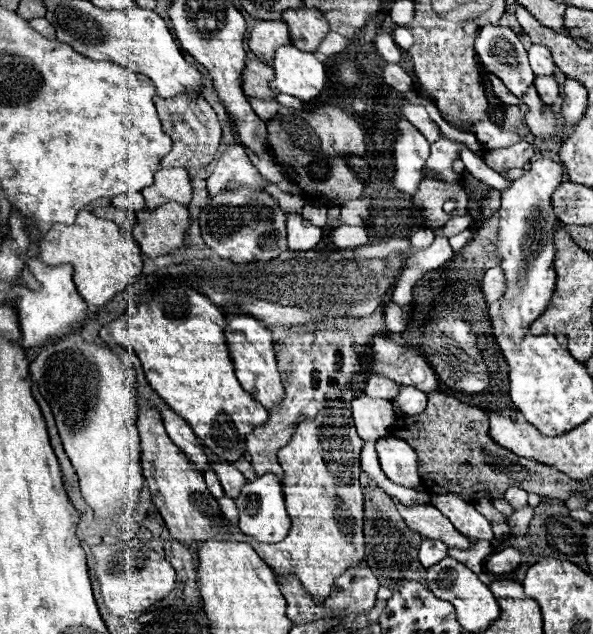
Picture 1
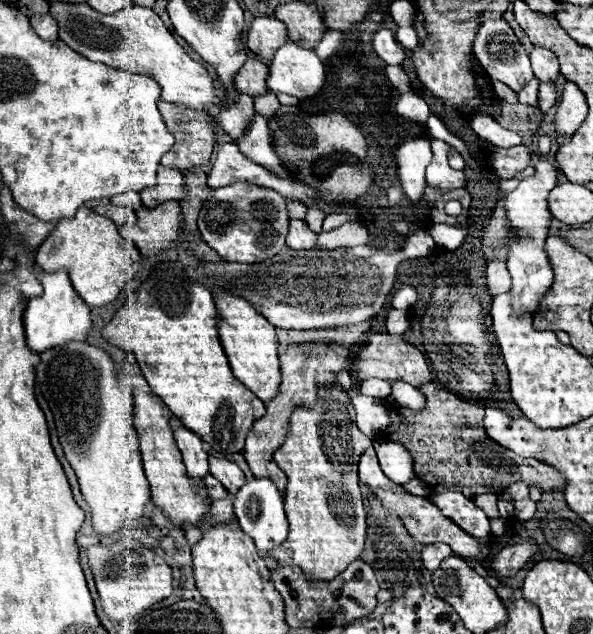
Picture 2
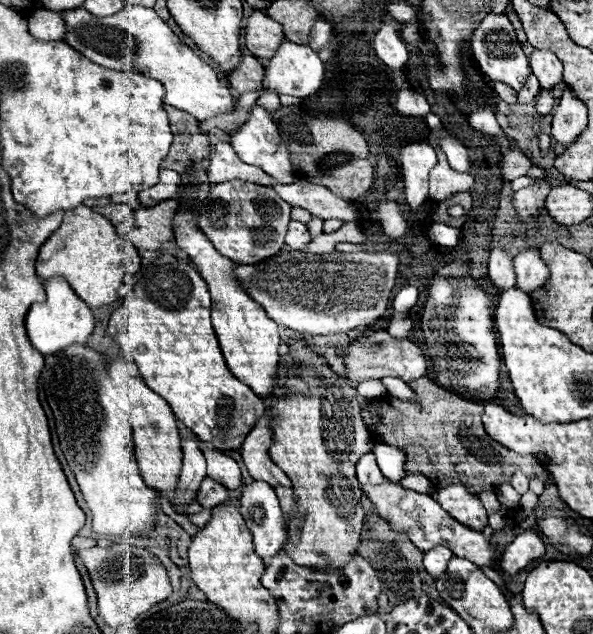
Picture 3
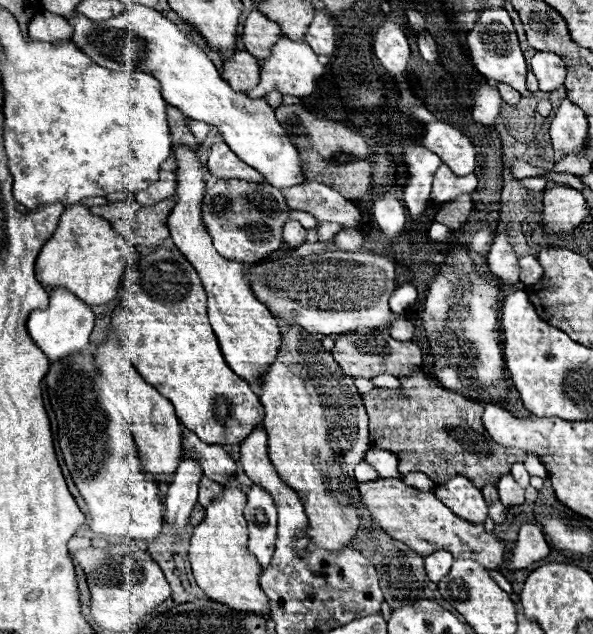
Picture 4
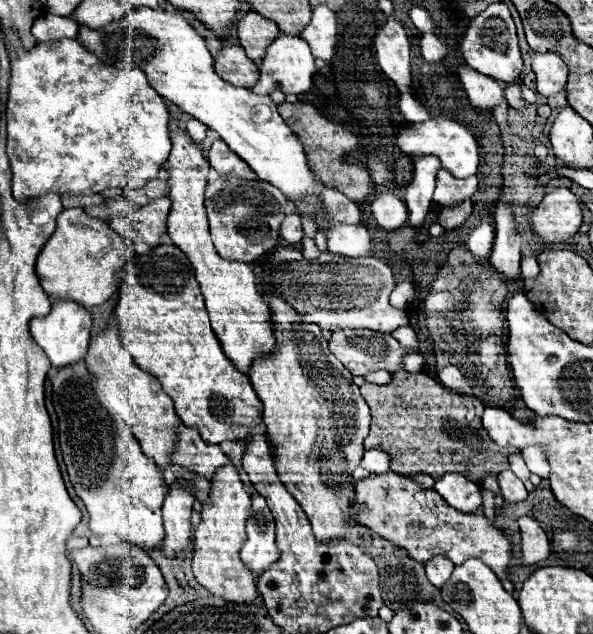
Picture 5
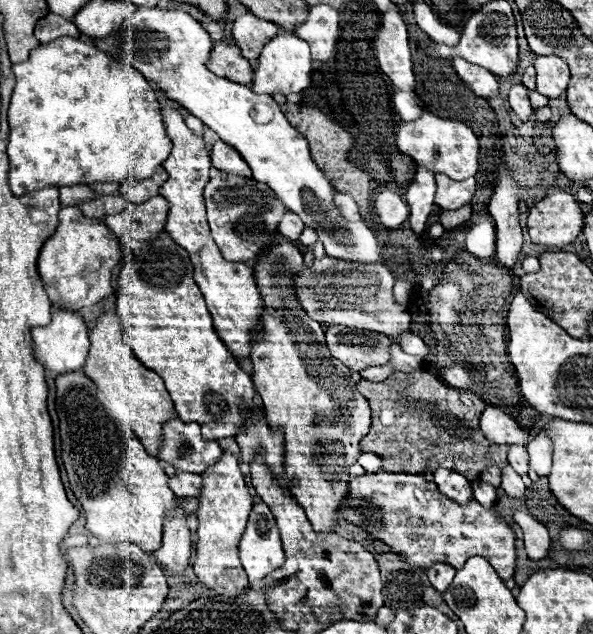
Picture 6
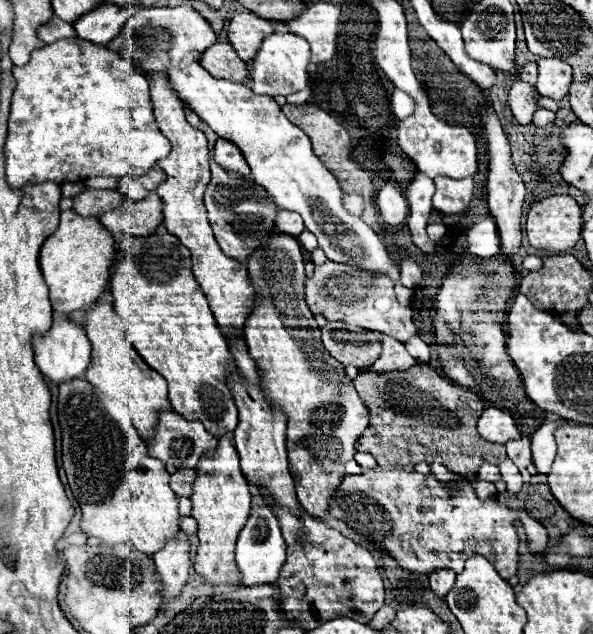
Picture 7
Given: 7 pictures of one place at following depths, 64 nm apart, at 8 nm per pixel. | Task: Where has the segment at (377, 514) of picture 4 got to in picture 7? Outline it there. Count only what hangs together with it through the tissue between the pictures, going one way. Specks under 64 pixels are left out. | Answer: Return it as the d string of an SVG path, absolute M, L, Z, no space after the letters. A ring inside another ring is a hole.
M374 468L364 474L342 478L340 492L330 502L330 514L344 520L358 530L366 540L380 544L402 568L414 574L430 574L434 568L450 568L456 574L462 572L464 562L480 554L488 558L502 578L512 578L518 570L518 536L514 530L514 512L504 508L498 500L478 500L472 482L462 478L454 490L448 490L432 474L418 474L406 470L382 470Z

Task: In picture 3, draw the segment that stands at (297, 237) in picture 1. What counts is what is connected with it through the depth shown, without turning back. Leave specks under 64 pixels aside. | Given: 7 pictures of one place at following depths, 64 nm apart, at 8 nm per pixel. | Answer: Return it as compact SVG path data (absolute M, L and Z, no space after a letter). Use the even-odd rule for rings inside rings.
M290 220L288 234L286 234L286 244L288 244L292 250L304 250L310 242L312 242L312 236L308 234L308 228L306 228L302 222Z

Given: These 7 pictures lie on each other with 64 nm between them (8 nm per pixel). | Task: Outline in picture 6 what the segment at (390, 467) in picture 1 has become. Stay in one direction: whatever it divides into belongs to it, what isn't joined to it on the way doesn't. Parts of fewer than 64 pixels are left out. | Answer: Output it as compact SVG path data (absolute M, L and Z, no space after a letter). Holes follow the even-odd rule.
M362 452L360 458L358 458L358 464L366 470L366 472L378 472L382 470L382 460L378 454L372 454L372 452Z

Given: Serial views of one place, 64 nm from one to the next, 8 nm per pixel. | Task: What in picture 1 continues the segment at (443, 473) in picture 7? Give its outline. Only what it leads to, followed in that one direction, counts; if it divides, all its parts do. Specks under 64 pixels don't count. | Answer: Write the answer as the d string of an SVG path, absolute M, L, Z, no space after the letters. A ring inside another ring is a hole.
M454 494L434 496L432 504L448 520L452 520L452 524L454 524L454 528L458 528L458 532L462 532L470 538L478 538L478 540L492 540L494 538L488 520L472 504L464 502L462 498L458 498Z

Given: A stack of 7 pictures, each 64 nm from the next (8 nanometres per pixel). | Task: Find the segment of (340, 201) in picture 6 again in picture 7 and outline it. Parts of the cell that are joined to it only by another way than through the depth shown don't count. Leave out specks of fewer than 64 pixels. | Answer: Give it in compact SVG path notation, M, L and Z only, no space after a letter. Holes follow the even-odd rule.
M344 194L342 202L344 202L344 208L346 208L350 214L354 214L354 216L360 216L360 214L362 214L362 202L364 202L364 200L362 200L360 196Z

